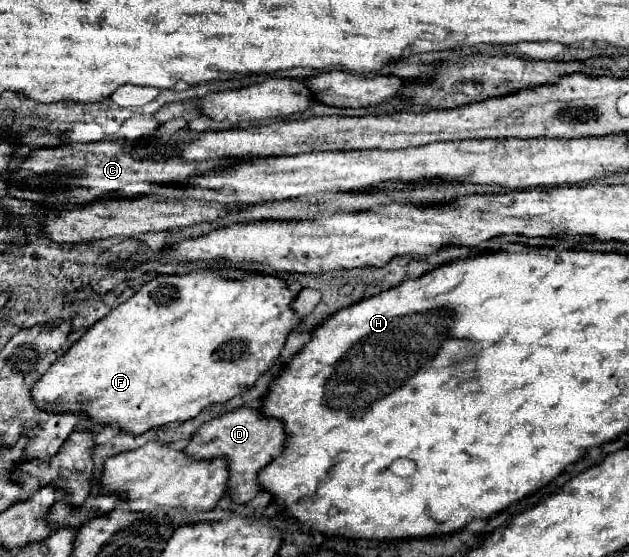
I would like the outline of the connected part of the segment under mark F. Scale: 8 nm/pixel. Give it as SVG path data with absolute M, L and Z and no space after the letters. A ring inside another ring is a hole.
M199 269L189 275L159 275L145 283L133 297L129 297L125 303L121 303L117 309L111 309L103 319L99 319L89 331L83 333L83 337L71 345L71 349L57 359L55 365L51 365L41 379L35 383L31 389L31 399L41 411L47 413L83 413L87 415L93 423L103 423L103 425L119 425L121 431L131 433L131 435L141 435L149 429L163 427L167 423L183 423L199 415L203 409L207 409L211 403L225 403L231 397L247 391L255 383L259 375L263 375L273 361L279 357L279 351L285 345L285 339L293 327L301 323L301 319L291 311L291 303L295 299L295 293L287 289L285 279L275 277L275 275L257 275L257 273L247 273L243 281L227 281L219 277L219 271L215 269Z

